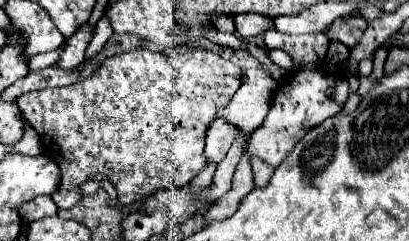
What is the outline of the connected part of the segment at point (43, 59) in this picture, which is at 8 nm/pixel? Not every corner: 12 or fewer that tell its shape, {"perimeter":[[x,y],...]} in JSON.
{"perimeter":[[66,42],[55,51],[30,58],[30,72],[51,66],[59,59]]}

